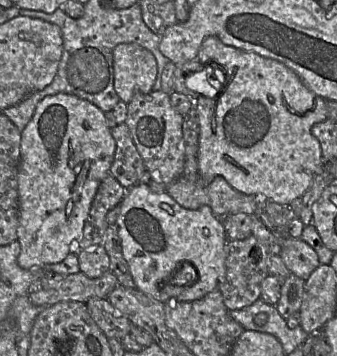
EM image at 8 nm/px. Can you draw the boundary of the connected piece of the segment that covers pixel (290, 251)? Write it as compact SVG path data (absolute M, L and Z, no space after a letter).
M285 237L277 253L289 271L305 281L320 265L316 251L301 238Z

